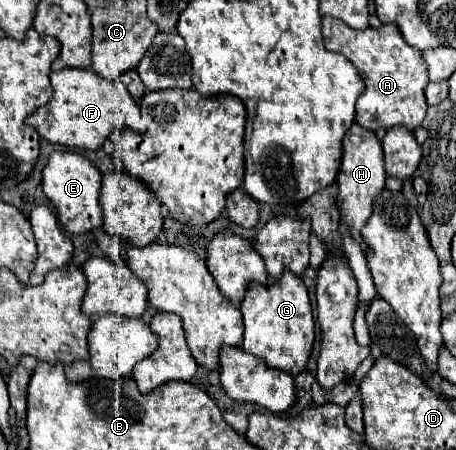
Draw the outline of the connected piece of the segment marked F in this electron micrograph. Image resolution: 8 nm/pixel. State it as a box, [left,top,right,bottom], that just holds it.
[27,67,143,151]

